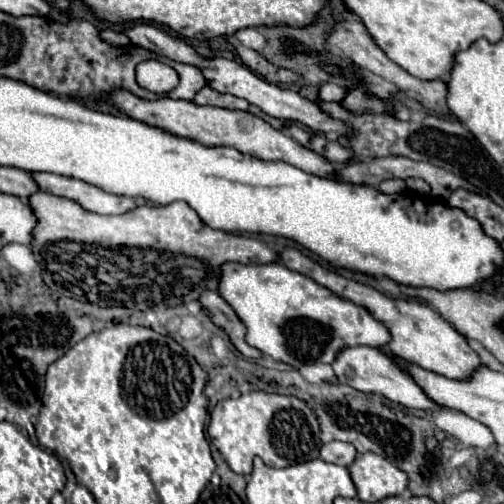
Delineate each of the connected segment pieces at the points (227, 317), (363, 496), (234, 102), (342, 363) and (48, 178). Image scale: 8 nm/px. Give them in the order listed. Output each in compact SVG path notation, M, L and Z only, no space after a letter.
M206 291L202 293L202 297L198 297L198 301L204 301L204 309L208 311L210 321L220 327L232 341L232 345L248 359L258 359L262 353L254 347L250 347L244 341L244 333L246 327L242 325L242 321L236 317L236 313L232 311L232 307L216 293L216 291Z
M376 453L358 455L350 465L350 475L358 489L358 499L366 503L378 503L408 489L406 473Z
M200 91L200 95L196 95L194 99L196 105L216 105L216 107L224 107L224 109L248 109L250 103L246 99L228 95L228 93L218 93L218 91Z
M350 347L342 349L338 357L332 363L332 369L338 377L338 383L350 385L352 389L358 389L362 393L378 393L394 403L400 403L404 407L414 407L414 409L438 409L438 405L426 397L426 393L414 383L414 379L400 369L390 355L380 353L374 347Z
M32 173L34 181L38 181L38 187L46 193L66 197L82 205L82 209L90 213L100 213L100 215L118 215L134 209L138 205L136 199L130 197L120 197L120 195L110 195L94 185L88 185L78 179L54 175L54 173Z

